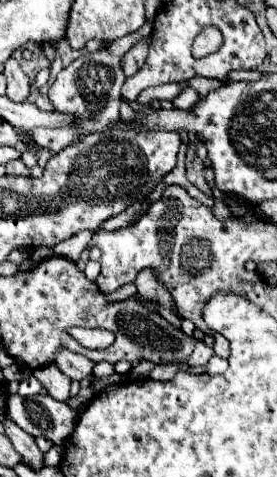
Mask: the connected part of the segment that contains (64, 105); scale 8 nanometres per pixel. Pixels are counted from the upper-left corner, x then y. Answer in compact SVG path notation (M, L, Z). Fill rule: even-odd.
M147 21L139 31L125 35L123 39L115 39L109 43L113 51L101 49L97 53L87 53L79 59L75 59L71 65L67 65L55 79L55 83L49 89L49 99L53 101L57 111L77 115L77 125L81 133L95 133L95 131L107 131L113 129L119 123L119 103L121 103L121 85L125 81L121 61L123 55L141 39L151 35L151 23Z

